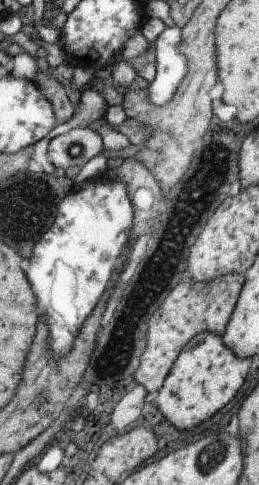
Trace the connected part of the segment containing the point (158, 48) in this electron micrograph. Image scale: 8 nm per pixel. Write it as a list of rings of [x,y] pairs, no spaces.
[[[170,27],[155,40],[155,78],[147,86],[147,99],[156,106],[171,99],[182,77],[186,74],[185,58],[178,52],[179,28]]]

